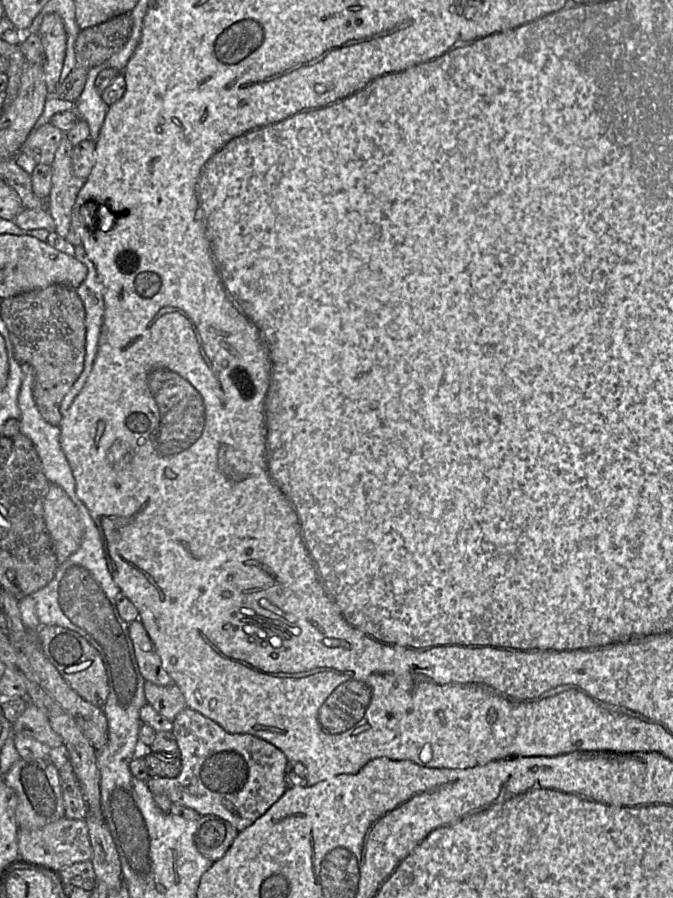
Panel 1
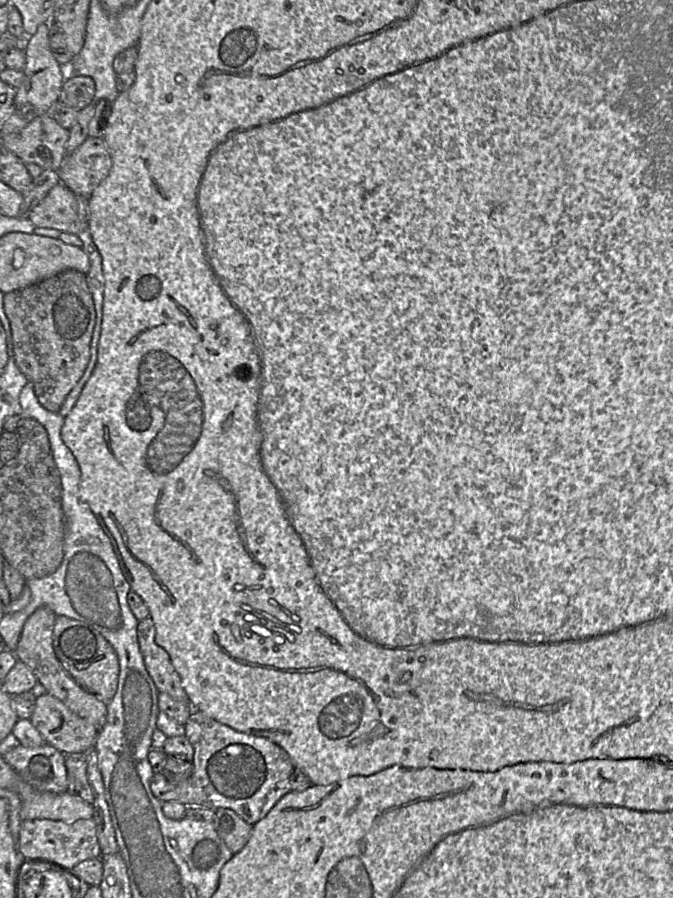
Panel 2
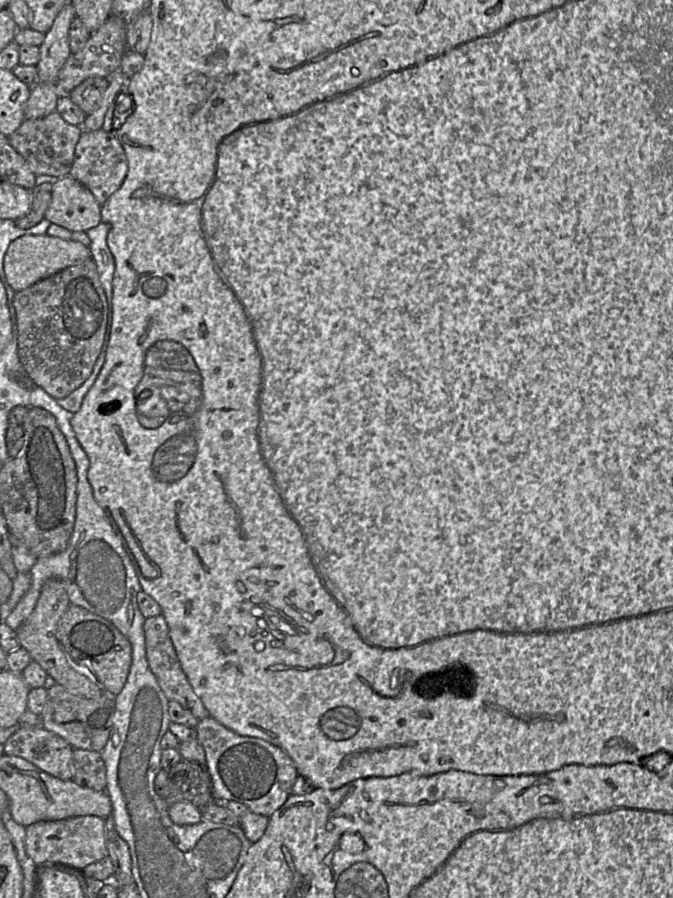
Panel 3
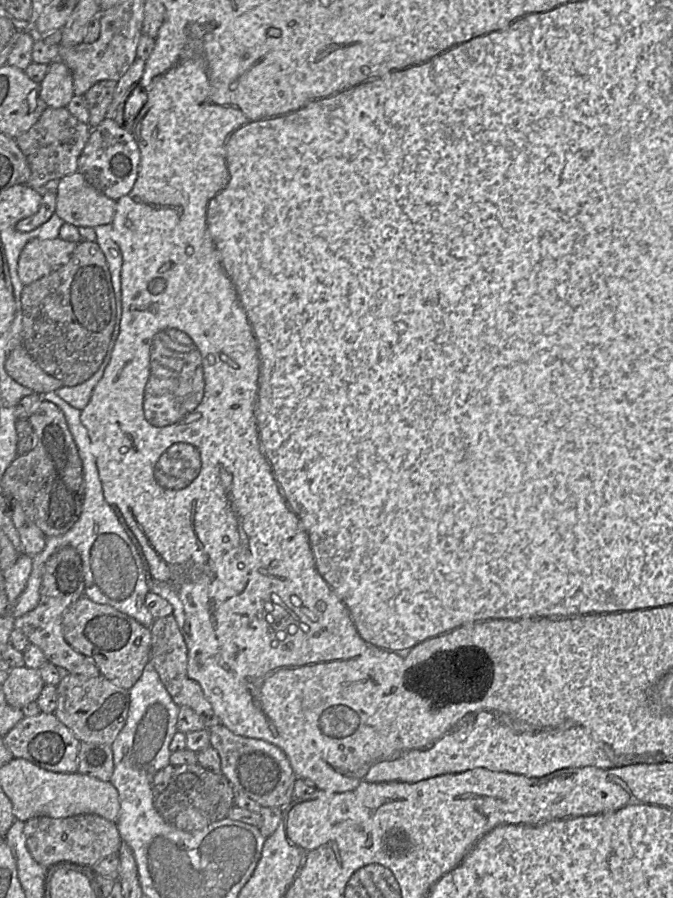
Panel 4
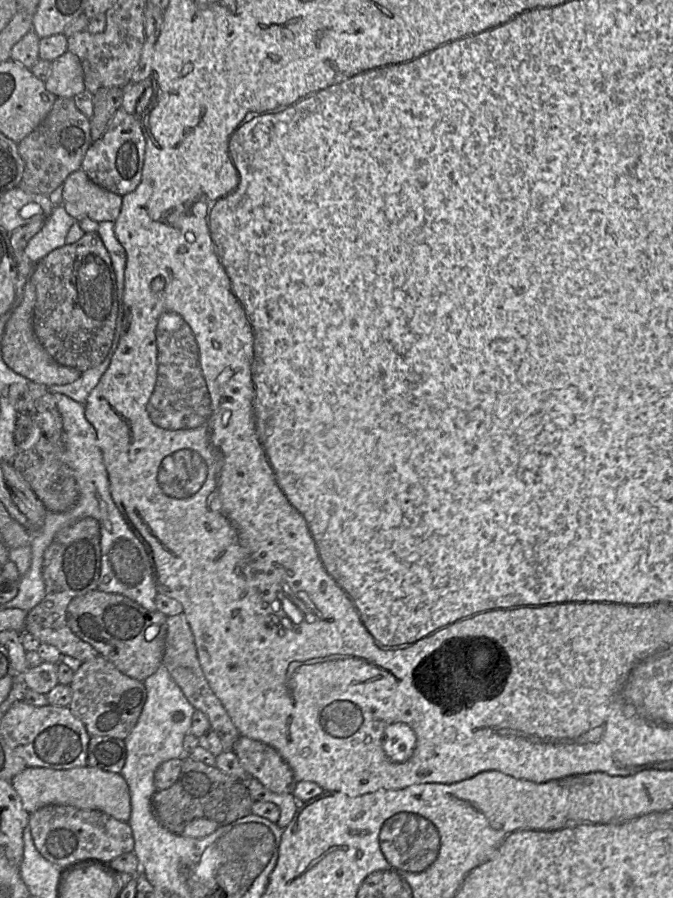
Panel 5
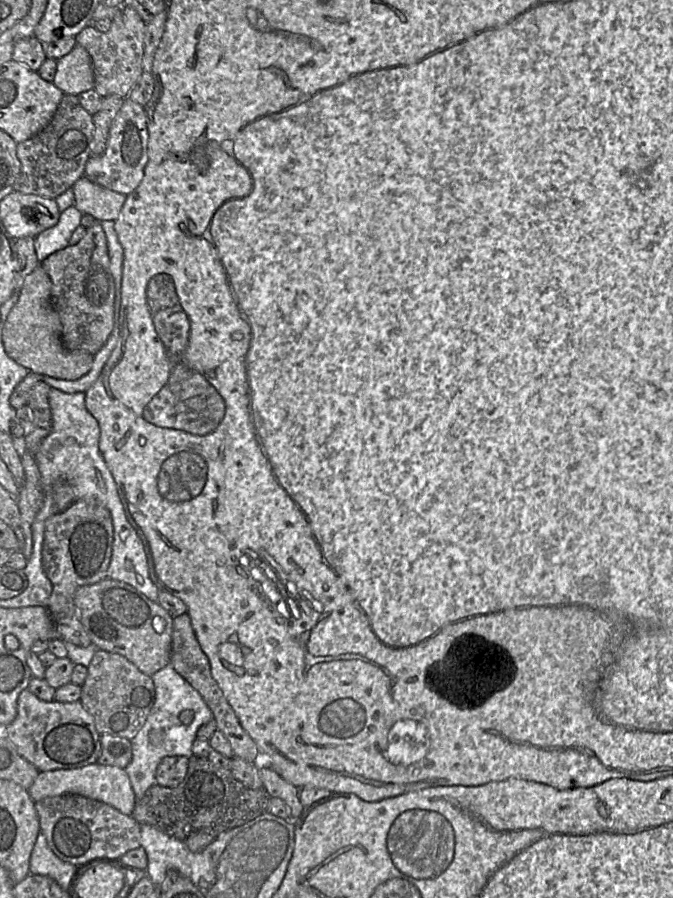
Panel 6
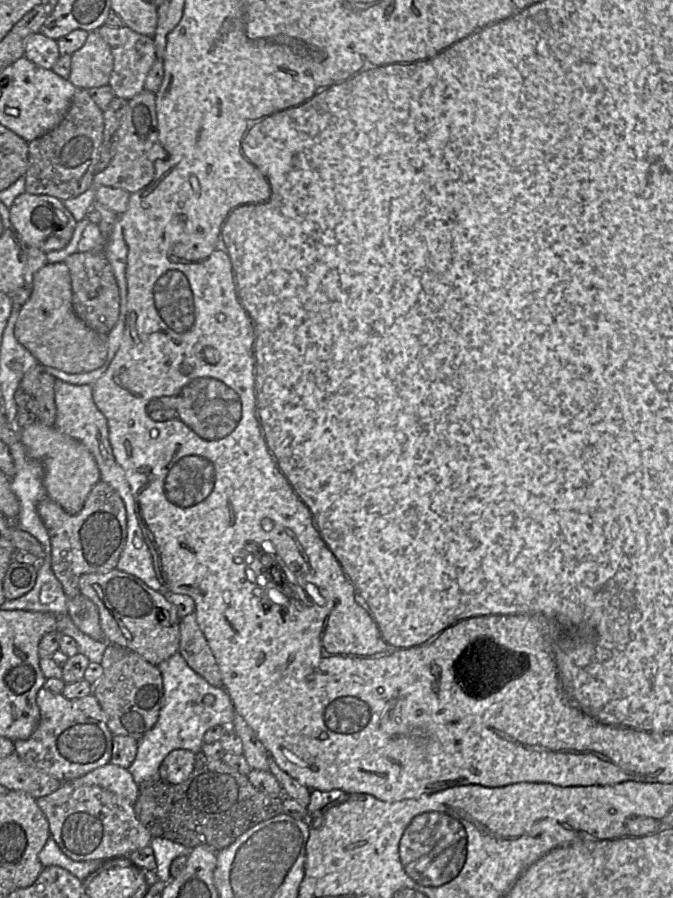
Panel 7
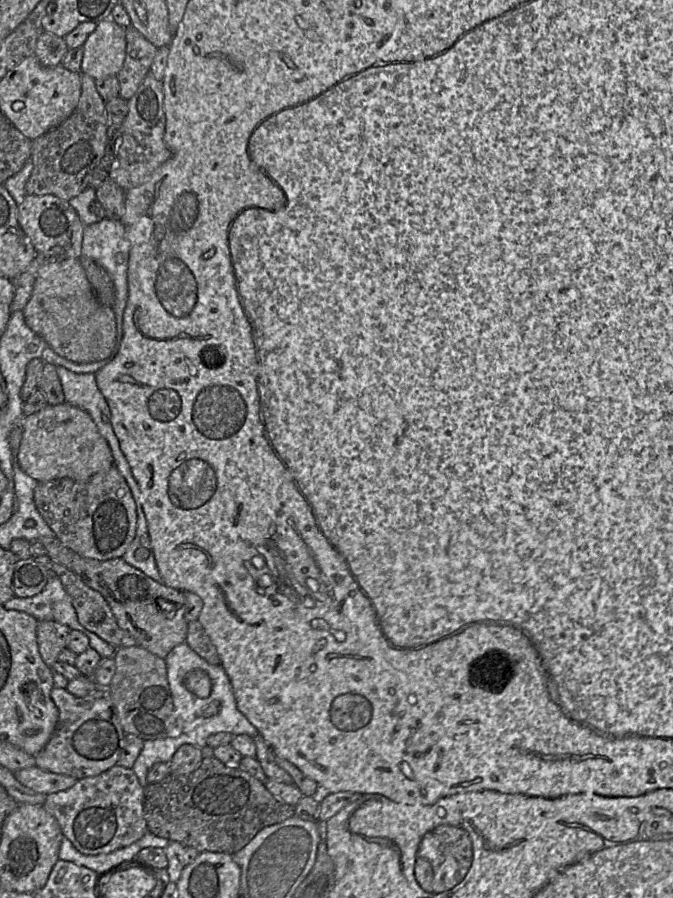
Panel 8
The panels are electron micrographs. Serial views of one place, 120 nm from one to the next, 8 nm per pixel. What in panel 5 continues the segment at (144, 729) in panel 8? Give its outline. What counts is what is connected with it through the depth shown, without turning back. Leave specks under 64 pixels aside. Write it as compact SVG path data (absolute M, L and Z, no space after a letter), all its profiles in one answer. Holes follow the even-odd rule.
M100 655L84 662L74 673L69 684L72 690L72 700L69 709L85 726L89 735L108 736L125 739L137 724L147 700L147 690L142 681L131 678L120 672L111 662Z

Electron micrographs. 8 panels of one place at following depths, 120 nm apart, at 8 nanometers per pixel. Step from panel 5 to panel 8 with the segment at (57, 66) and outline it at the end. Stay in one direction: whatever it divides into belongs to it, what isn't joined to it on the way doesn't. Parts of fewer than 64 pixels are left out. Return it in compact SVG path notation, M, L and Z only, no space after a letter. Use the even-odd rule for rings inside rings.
M112 19L98 23L83 45L81 74L94 80L117 76L126 56L126 28Z

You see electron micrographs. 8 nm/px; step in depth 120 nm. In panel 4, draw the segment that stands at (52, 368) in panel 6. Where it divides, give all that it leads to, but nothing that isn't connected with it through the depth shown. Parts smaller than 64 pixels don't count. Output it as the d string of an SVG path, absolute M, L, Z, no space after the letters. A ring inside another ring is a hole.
M21 344L13 349L6 361L5 370L20 385L43 395L64 387L61 381L45 373Z

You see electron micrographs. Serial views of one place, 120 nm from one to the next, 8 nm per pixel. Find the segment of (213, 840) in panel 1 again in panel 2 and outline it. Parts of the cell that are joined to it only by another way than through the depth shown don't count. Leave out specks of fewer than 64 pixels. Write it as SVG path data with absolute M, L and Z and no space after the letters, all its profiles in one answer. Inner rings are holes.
M228 808L215 810L213 824L219 837L234 854L246 845L252 831L251 824Z

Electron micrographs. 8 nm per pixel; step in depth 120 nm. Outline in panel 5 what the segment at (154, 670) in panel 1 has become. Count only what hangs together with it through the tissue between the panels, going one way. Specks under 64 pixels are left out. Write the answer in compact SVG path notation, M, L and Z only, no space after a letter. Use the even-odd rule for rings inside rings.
M184 613L167 617L167 633L162 664L181 688L187 700L195 709L200 710L208 717L211 728L220 737L224 750L232 751L233 745L241 734L222 702L209 686L198 659L193 633Z

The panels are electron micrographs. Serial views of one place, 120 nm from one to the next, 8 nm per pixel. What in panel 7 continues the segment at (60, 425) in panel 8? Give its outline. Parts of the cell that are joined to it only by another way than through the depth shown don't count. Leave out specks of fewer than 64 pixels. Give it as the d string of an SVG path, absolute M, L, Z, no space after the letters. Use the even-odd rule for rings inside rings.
M37 421L23 428L19 439L30 458L38 461L43 468L46 495L67 513L78 513L94 484L100 481L100 471L91 452L55 426L47 427Z

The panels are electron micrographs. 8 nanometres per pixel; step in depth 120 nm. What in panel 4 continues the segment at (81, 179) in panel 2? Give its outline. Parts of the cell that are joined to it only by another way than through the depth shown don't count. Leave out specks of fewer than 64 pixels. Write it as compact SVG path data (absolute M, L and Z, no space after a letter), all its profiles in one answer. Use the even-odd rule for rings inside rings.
M105 118L98 126L92 128L79 156L77 172L97 190L117 201L132 190L138 176L139 164L140 151L133 135L114 119Z

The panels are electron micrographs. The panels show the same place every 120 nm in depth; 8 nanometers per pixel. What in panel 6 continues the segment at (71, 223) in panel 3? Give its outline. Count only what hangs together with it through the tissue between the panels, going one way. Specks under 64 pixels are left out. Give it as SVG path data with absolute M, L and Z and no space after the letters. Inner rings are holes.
M80 177L72 186L74 207L82 214L90 214L96 221L116 221L126 196Z

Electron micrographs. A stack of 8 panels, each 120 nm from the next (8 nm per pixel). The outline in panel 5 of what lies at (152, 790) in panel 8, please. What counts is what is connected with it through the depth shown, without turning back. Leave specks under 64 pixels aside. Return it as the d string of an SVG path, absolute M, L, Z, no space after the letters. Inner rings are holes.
M187 756L182 759L178 780L171 787L155 792L152 808L162 826L175 834L182 834L187 824L197 818L207 818L225 825L248 816L252 814L253 802L243 781L222 772L216 766Z

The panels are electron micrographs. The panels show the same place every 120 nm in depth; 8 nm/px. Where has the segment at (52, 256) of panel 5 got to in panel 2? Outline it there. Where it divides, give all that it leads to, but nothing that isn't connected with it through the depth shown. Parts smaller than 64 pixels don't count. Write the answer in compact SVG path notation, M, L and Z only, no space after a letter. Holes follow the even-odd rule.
M68 269L20 290L4 294L3 308L10 322L16 365L28 378L39 403L48 411L59 412L65 398L82 377L91 356L96 311L87 275Z

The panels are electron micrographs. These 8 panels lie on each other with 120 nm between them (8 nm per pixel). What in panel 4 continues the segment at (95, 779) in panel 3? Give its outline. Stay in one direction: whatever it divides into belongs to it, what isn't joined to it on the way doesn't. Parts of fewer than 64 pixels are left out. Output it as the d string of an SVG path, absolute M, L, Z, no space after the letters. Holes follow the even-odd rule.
M81 742L78 754L78 772L102 781L110 781L114 772L112 746Z

